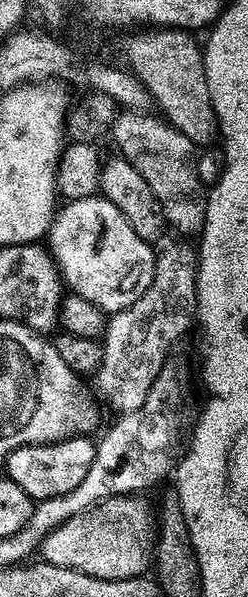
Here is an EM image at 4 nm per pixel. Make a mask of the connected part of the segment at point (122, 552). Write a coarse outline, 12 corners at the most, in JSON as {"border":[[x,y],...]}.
{"border":[[112,497],[69,517],[42,562],[109,581],[138,579],[153,515]]}

